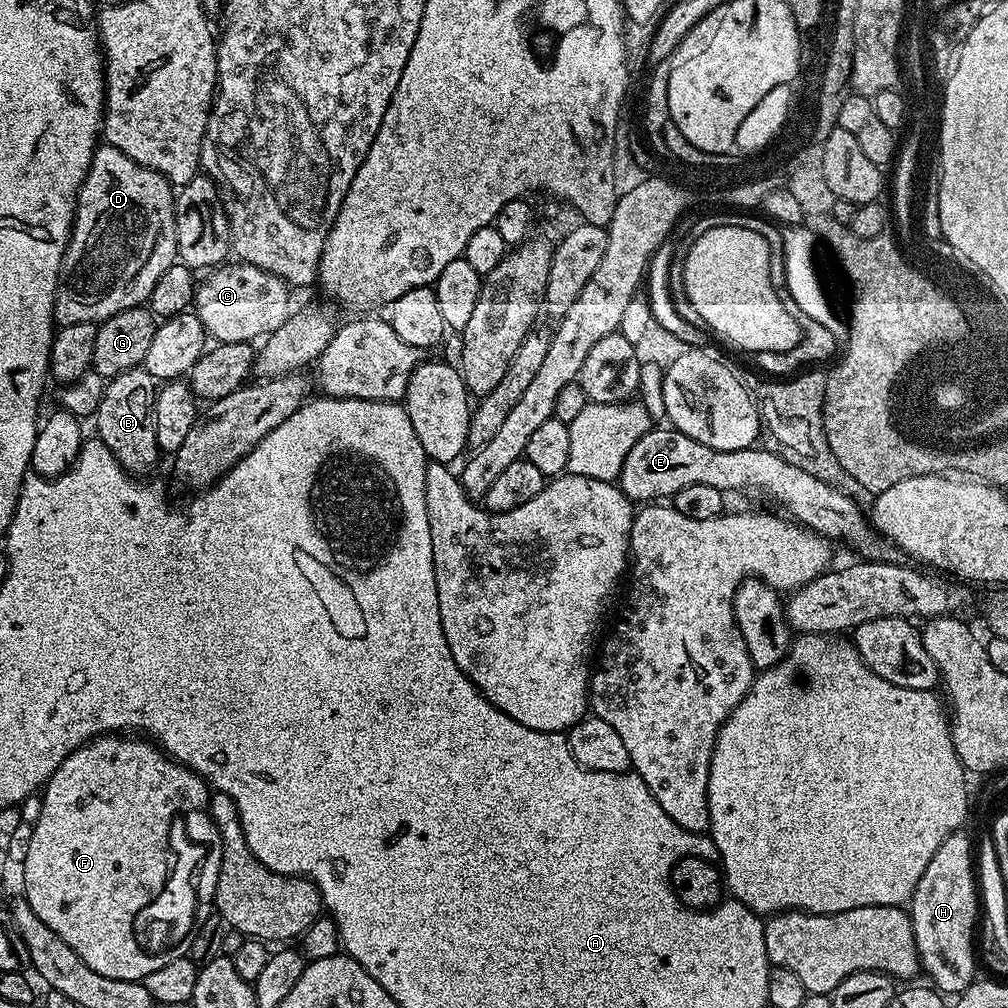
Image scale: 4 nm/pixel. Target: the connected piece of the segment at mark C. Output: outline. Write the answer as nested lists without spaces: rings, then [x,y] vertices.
[[[235,263],[221,265],[207,275],[210,277],[197,285],[194,297],[196,315],[219,343],[247,343],[267,337],[292,313],[291,291],[284,281],[252,264]]]

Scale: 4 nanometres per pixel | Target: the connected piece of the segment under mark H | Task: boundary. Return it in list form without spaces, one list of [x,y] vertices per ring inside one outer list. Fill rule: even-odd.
[[[963,831],[954,832],[938,846],[934,858],[930,858],[930,866],[918,878],[918,886],[910,901],[910,915],[914,942],[920,955],[920,967],[923,975],[928,975],[933,985],[941,993],[959,994],[970,987],[977,979],[978,952],[974,947],[974,933],[978,928],[978,872],[974,867],[974,844],[964,837]]]

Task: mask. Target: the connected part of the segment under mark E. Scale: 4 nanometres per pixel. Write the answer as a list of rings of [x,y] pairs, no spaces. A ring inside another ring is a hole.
[[[663,427],[649,428],[645,436],[634,442],[634,450],[630,450],[626,458],[618,487],[629,500],[660,502],[676,496],[678,490],[686,486],[714,486],[725,494],[761,492],[777,500],[793,521],[811,528],[829,541],[845,540],[854,551],[861,552],[859,555],[863,559],[881,560],[887,564],[901,563],[900,549],[877,531],[865,509],[863,512],[850,497],[843,496],[834,485],[819,480],[814,473],[772,452],[763,452],[760,446],[716,452],[710,446],[682,434],[677,428]]]

